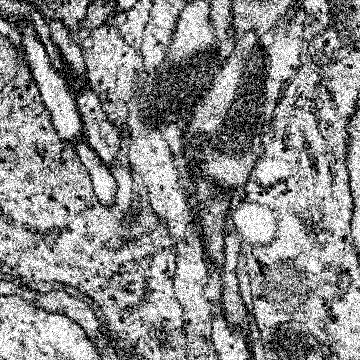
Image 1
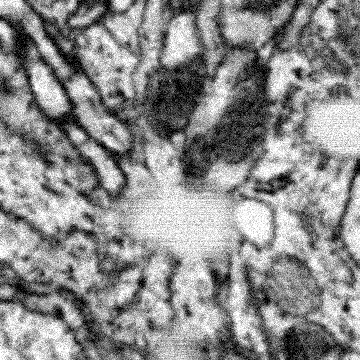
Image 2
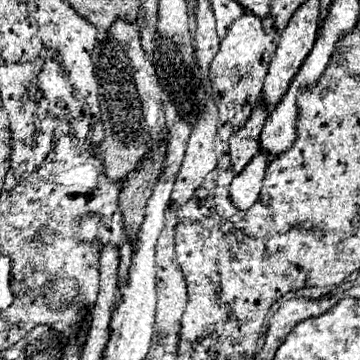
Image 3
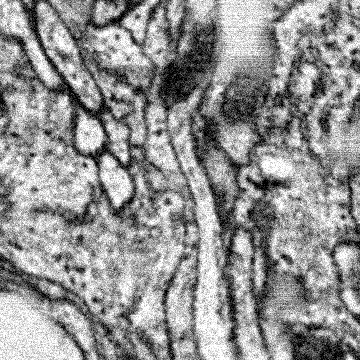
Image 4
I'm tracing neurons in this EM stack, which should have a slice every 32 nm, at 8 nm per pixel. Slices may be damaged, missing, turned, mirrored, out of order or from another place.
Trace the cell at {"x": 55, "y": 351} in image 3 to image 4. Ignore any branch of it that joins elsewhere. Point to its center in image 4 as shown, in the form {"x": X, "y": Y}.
{"x": 330, "y": 359}

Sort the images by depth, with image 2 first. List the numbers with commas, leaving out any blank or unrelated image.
2, 1, 3, 4

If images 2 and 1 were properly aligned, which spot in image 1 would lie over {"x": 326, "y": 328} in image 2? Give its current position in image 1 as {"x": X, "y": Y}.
{"x": 306, "y": 328}

